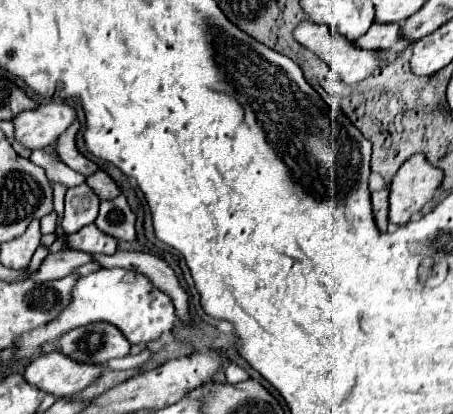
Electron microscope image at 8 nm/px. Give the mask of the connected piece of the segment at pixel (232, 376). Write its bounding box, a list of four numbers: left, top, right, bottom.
[224,362,248,384]

